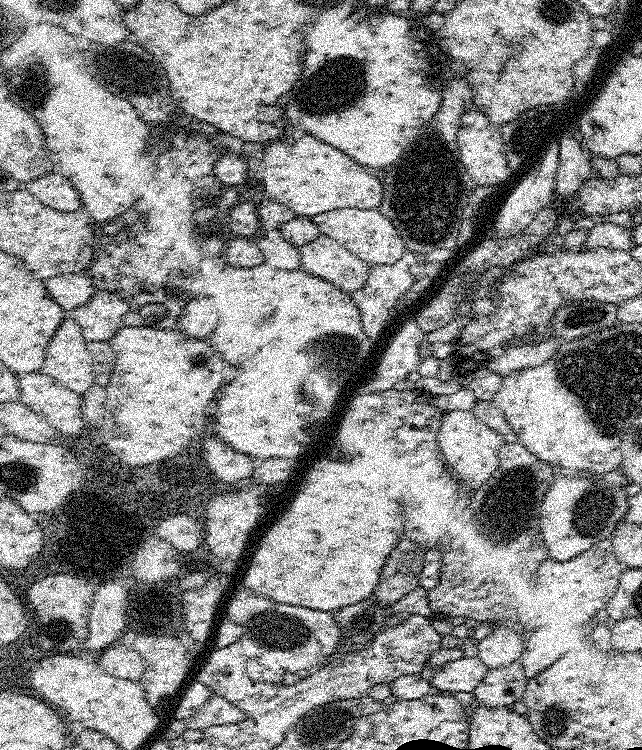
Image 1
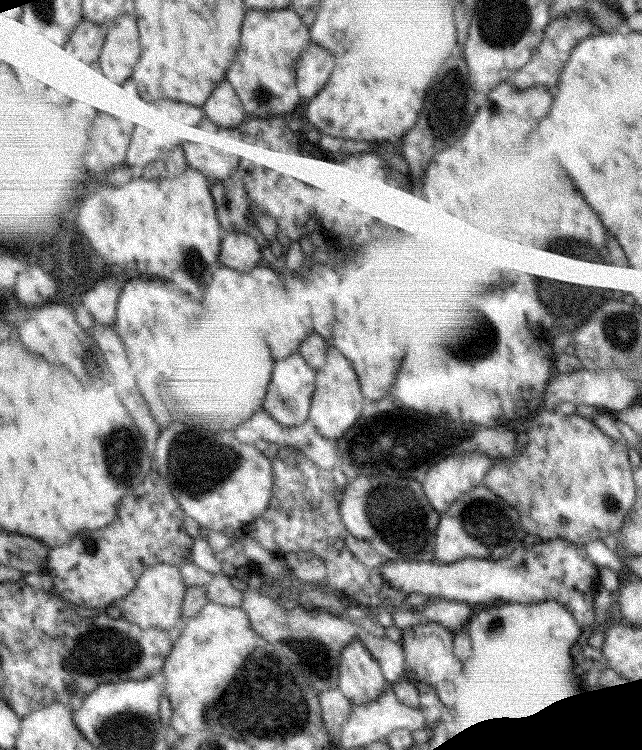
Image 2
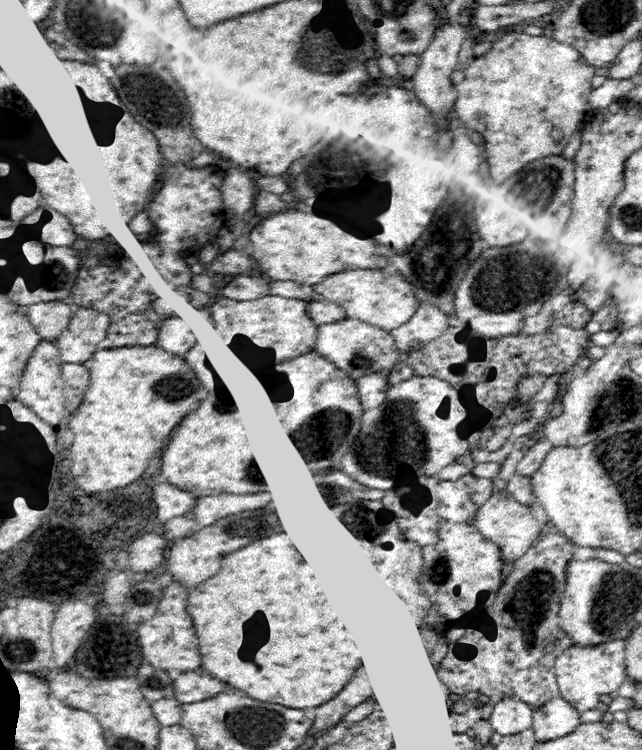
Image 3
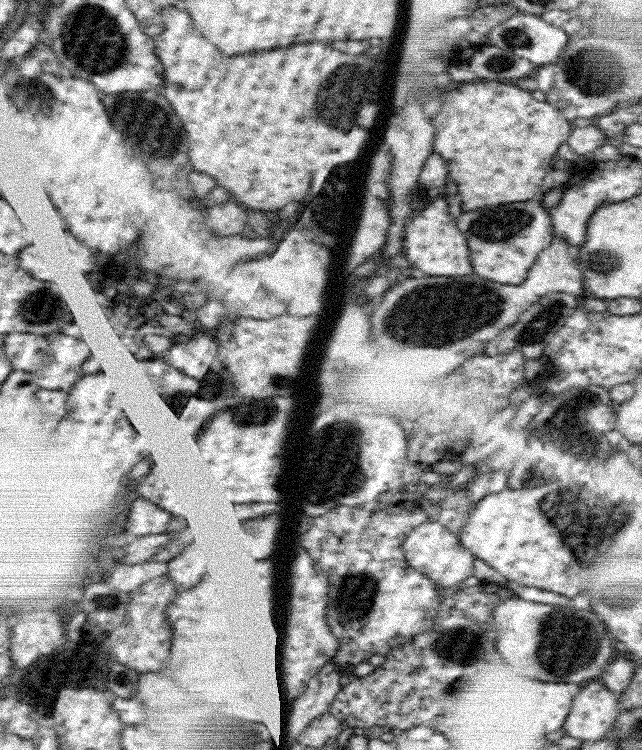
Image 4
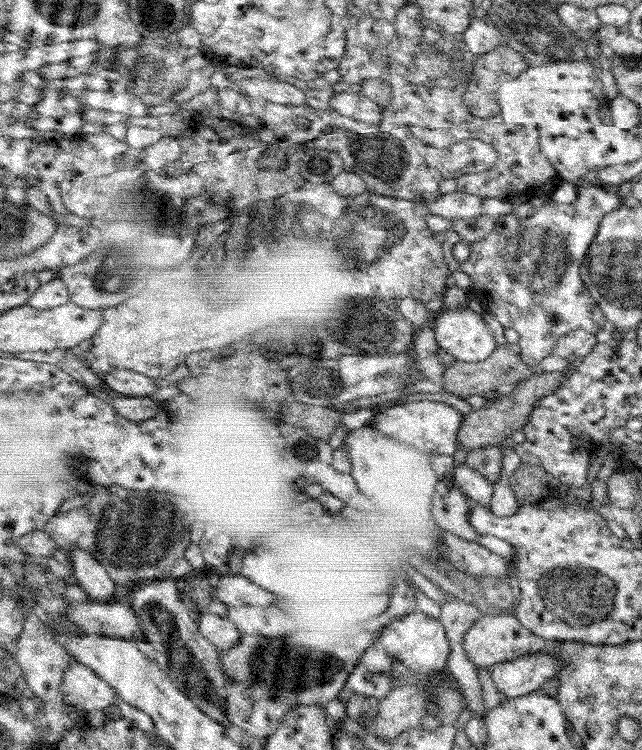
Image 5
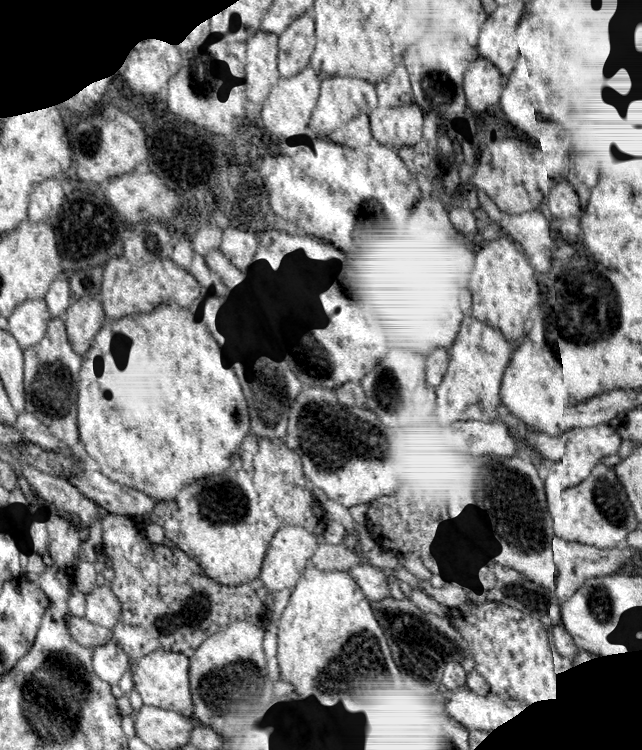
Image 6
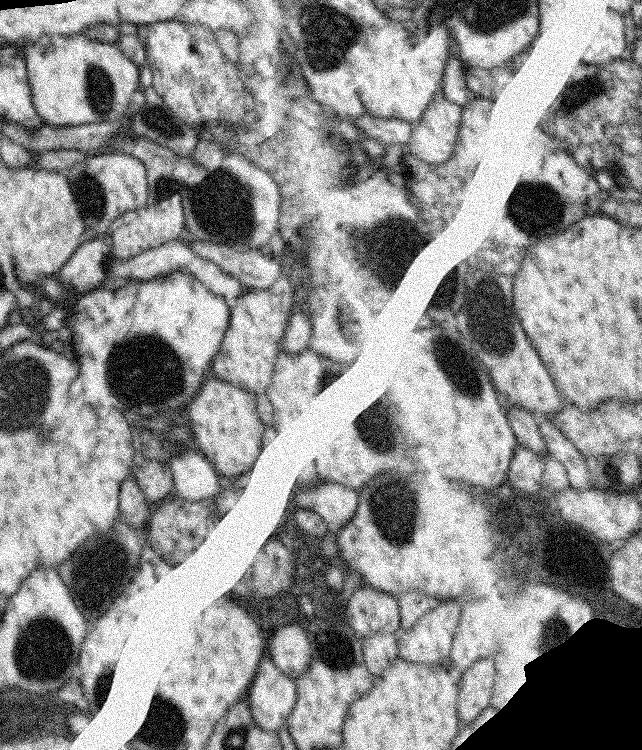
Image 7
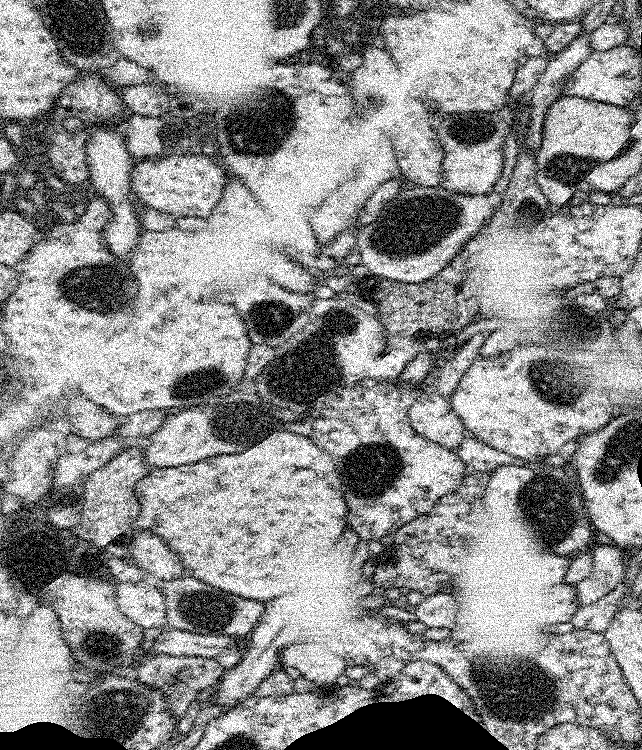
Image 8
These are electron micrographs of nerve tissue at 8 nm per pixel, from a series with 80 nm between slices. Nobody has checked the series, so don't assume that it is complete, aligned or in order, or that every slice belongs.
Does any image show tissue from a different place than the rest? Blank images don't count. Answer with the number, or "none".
5

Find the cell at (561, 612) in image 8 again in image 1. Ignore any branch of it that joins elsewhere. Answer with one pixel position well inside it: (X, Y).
(636, 545)

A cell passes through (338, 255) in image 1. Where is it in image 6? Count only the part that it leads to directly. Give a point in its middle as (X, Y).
(396, 391)

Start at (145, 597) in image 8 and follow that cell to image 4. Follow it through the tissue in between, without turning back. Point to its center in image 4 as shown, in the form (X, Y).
(143, 748)

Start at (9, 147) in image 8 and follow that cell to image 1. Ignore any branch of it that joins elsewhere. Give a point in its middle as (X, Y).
(55, 191)

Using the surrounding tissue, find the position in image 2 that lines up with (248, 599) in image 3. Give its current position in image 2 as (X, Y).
(34, 407)

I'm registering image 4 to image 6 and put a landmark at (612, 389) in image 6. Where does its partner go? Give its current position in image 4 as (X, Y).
(384, 186)

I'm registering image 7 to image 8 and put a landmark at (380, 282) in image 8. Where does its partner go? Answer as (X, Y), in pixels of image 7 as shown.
(284, 223)

